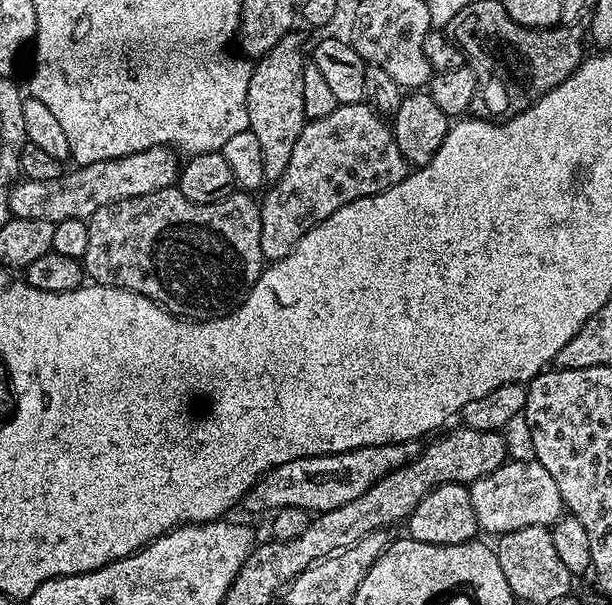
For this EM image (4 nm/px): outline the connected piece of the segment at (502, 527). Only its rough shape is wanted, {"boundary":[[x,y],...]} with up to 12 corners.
{"boundary":[[536,461],[468,484],[482,532],[549,527],[565,502]]}

